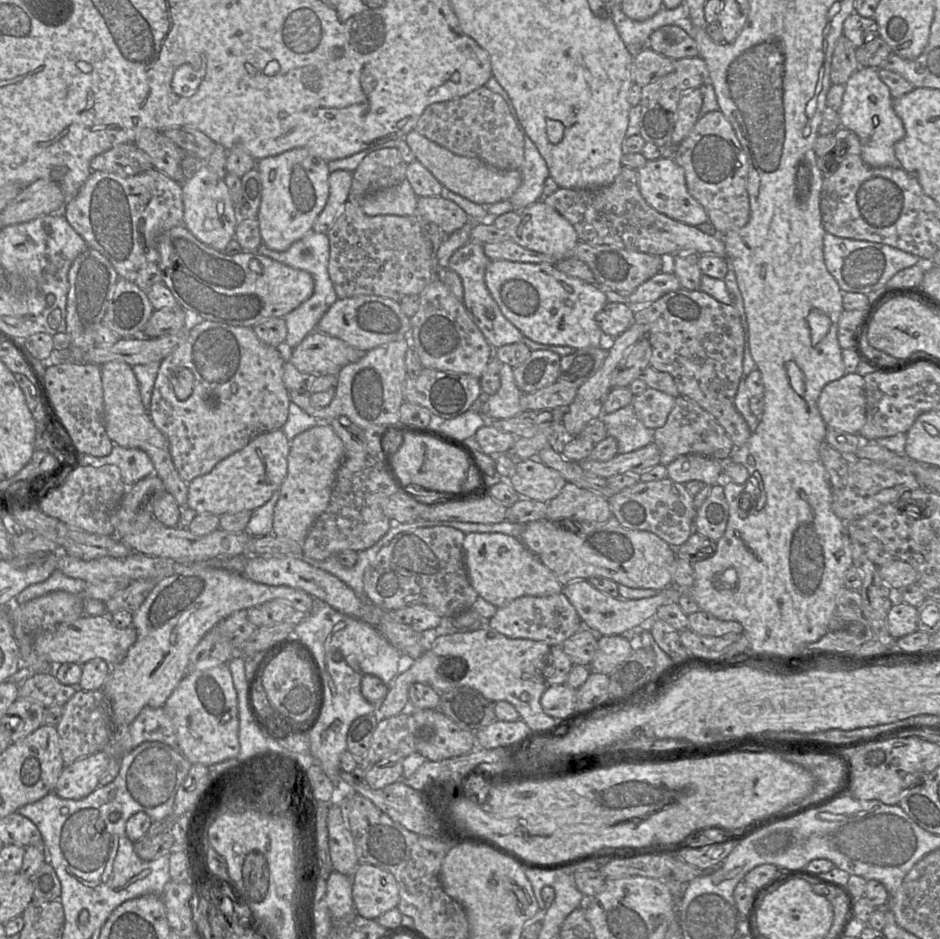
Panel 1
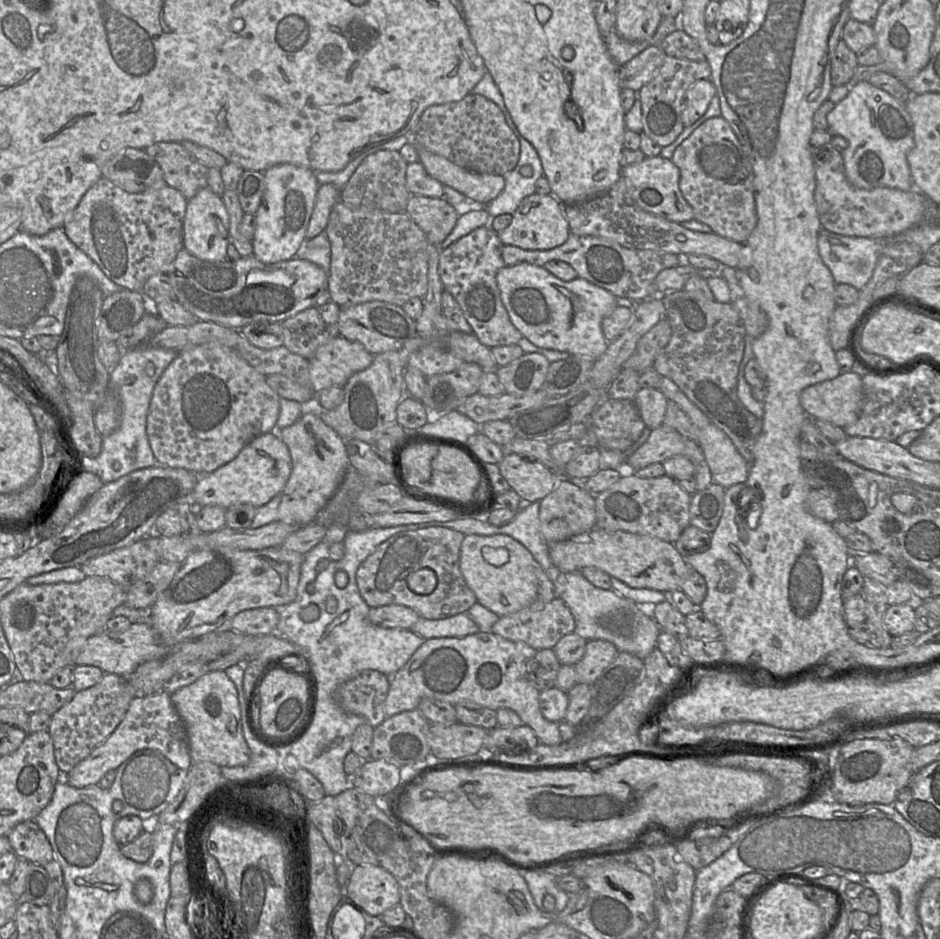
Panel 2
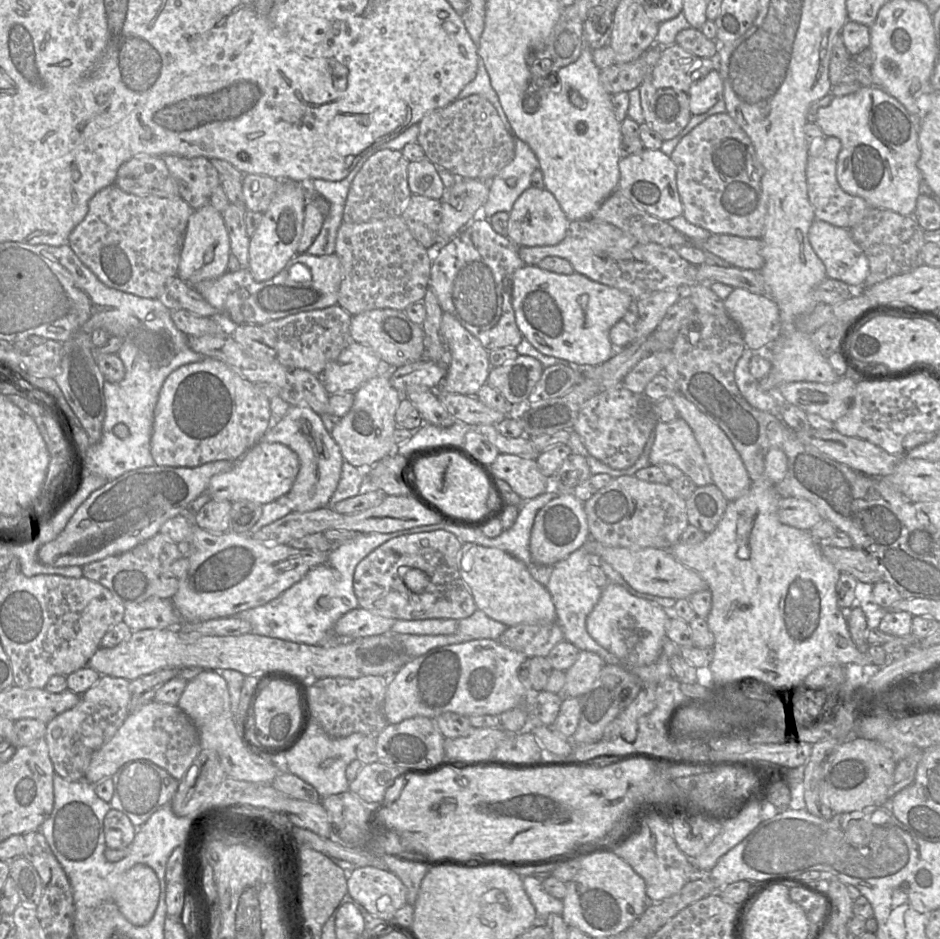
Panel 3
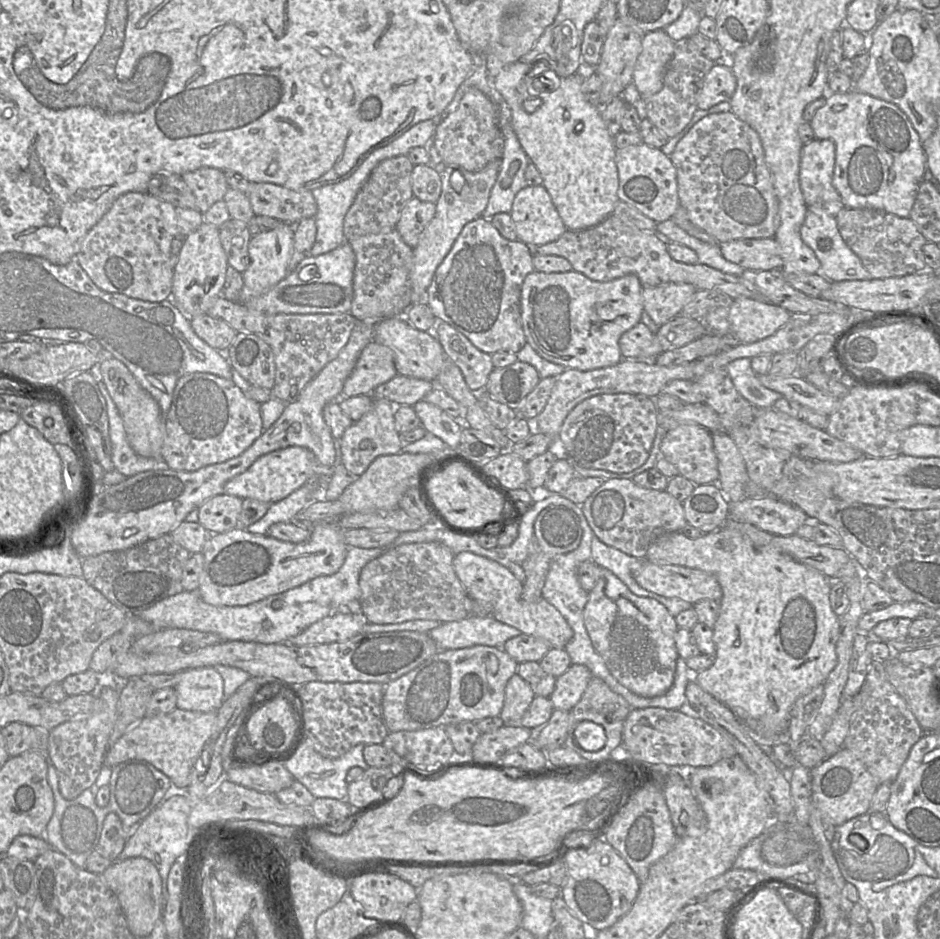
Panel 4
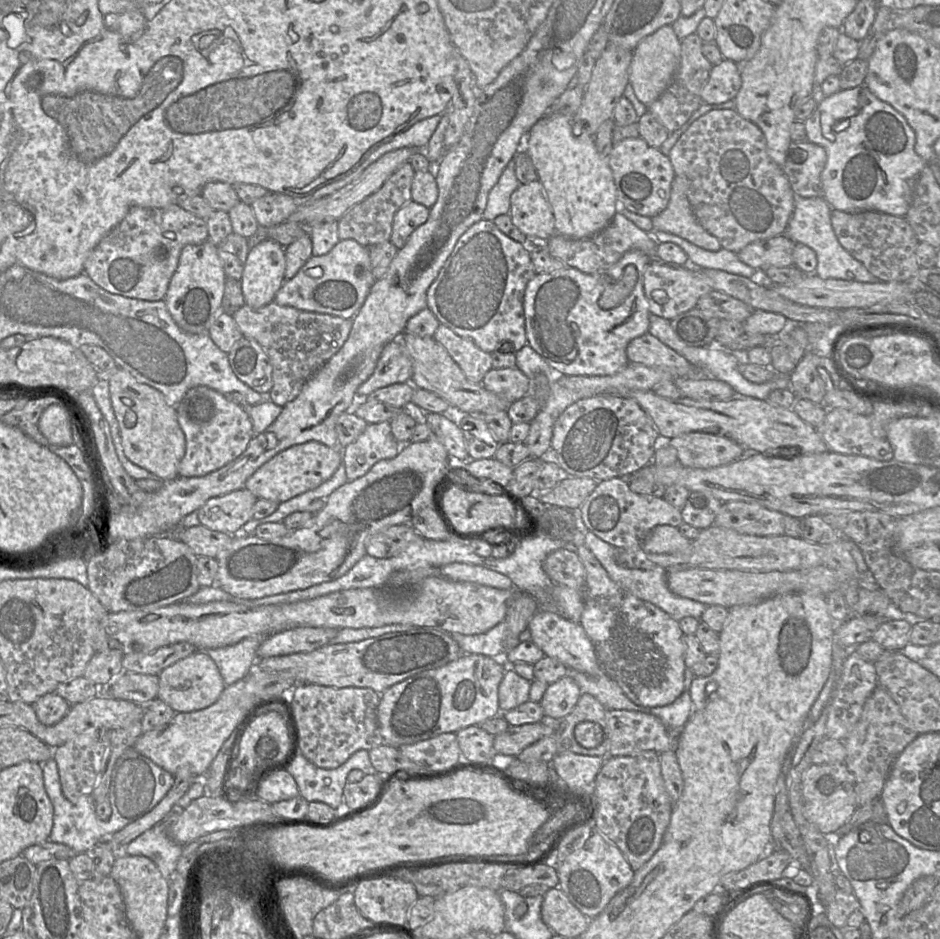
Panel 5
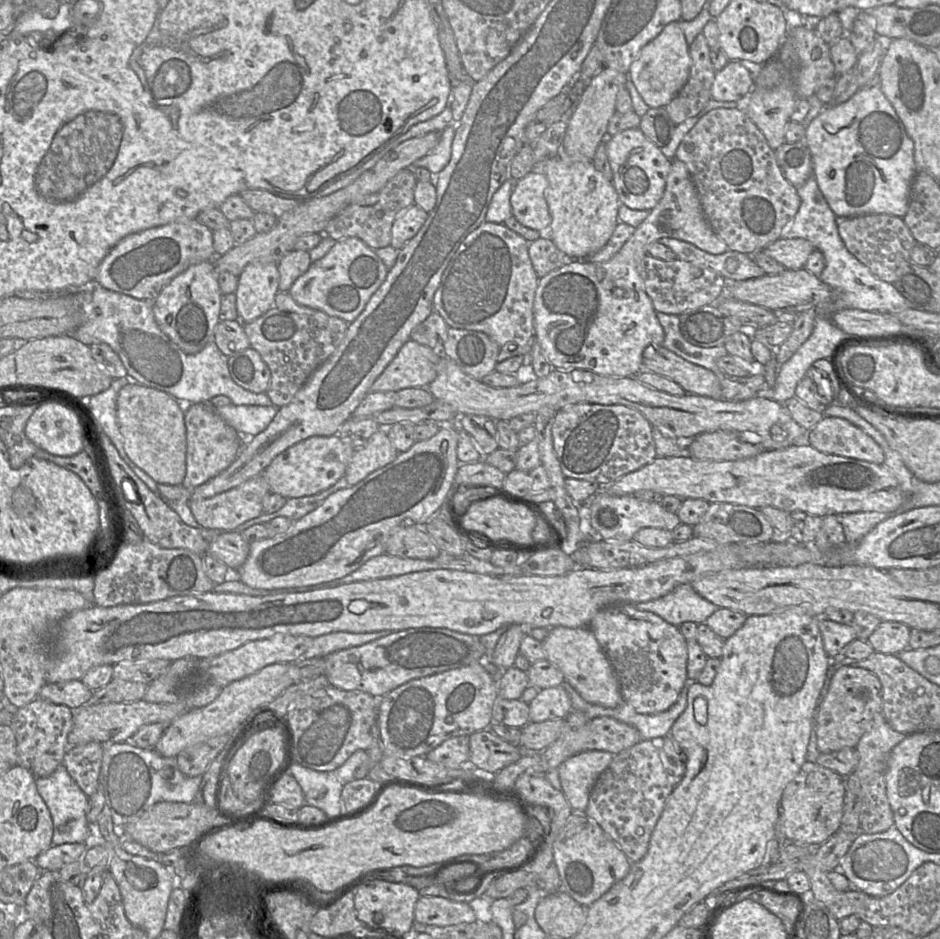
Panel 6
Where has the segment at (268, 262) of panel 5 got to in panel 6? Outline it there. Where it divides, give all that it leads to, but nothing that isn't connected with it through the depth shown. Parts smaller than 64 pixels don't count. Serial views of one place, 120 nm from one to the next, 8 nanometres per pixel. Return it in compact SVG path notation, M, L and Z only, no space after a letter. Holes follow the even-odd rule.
M252 263L238 276L236 307L242 324L259 318L273 306L279 292L277 266L274 263Z

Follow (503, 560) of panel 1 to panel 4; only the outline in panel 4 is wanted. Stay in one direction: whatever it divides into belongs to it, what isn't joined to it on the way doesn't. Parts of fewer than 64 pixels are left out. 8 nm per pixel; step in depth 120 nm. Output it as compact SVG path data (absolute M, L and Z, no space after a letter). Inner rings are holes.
M460 552L454 557L453 568L467 595L488 616L546 641L551 648L564 649L571 640L573 631L560 612L542 597L535 602L522 600L522 583L503 565L472 552Z

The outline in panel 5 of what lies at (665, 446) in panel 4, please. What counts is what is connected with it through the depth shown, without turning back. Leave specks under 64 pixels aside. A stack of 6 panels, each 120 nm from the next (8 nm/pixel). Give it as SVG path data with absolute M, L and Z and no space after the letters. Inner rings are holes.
M690 432L663 440L677 450L678 464L710 469L742 458L745 449L726 436L707 432Z

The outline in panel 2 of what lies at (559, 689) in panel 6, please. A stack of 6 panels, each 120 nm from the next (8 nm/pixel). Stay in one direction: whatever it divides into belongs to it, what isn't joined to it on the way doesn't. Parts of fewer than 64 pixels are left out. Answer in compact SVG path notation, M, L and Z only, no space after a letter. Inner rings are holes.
M587 641L584 656L574 665L576 684L593 684L618 654L617 648L608 641Z

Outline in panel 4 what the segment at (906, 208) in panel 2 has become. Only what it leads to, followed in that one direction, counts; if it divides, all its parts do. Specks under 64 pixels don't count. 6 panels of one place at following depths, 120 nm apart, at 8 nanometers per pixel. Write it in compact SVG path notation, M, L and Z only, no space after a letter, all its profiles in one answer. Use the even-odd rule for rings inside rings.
M814 139L804 144L800 155L800 187L809 208L818 208L836 217L844 208L833 186L835 143L829 139Z

